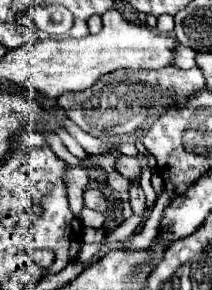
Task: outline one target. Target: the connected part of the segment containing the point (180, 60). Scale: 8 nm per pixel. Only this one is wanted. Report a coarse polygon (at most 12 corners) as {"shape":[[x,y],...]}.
{"shape":[[179,45],[171,65],[180,69],[196,66],[196,50]]}

